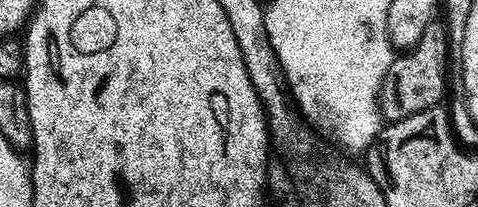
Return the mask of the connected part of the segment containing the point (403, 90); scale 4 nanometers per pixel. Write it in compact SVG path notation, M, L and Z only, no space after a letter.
M434 19L423 32L422 38L419 39L412 49L406 49L398 52L394 56L391 67L381 84L381 116L386 122L392 123L402 121L411 115L415 115L424 109L431 109L442 104L441 96L447 93L447 58L449 56L449 38L447 30L440 20Z

